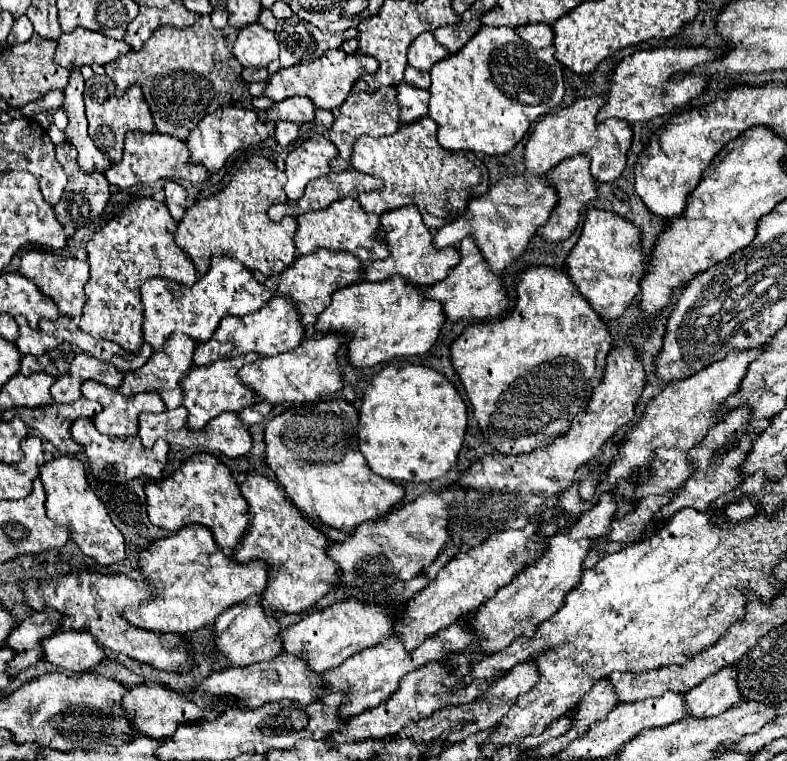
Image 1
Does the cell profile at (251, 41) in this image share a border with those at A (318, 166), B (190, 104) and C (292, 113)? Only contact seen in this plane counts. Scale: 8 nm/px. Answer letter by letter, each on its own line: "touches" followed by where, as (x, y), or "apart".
A: apart
B: touches (232, 50)
C: apart

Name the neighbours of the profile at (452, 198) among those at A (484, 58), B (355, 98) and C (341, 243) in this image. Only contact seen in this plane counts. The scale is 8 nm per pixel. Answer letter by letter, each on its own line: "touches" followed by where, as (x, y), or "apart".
A: touches (440, 143)
B: touches (372, 137)
C: touches (366, 211)

